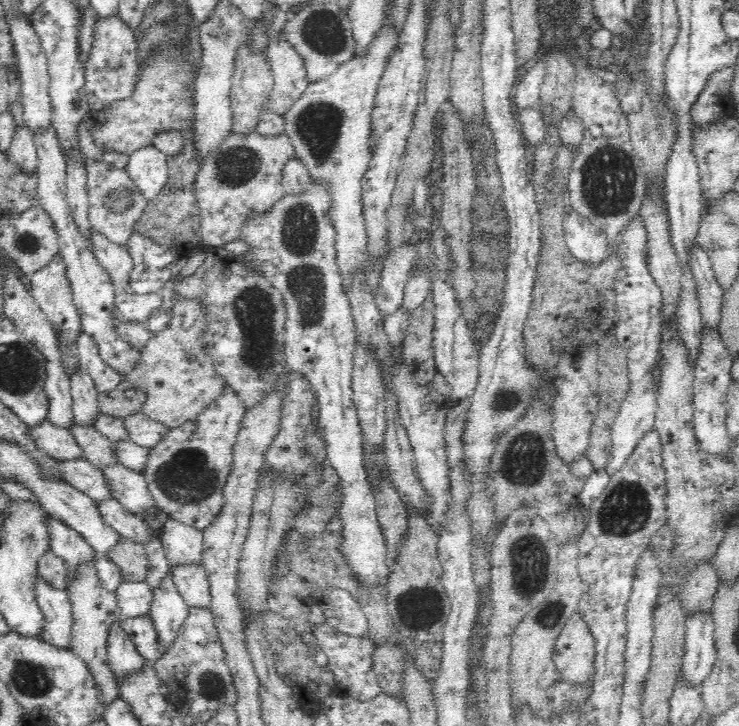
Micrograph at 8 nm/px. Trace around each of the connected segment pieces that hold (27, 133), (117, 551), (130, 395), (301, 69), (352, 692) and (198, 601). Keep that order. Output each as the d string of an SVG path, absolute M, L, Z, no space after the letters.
M17 127L12 144L6 154L26 173L36 173L38 154L35 146L35 134L28 127Z
M122 537L112 552L108 552L108 558L120 567L124 580L130 582L142 582L148 576L148 559L143 545Z
M122 386L108 392L99 392L97 397L100 412L121 419L132 413L142 412L146 400L142 391Z
M285 31L269 40L267 59L274 73L274 86L265 102L270 110L282 116L302 97L311 84L302 57L288 43Z
M326 622L311 626L311 632L317 641L318 649L327 656L327 666L336 682L334 687L342 690L346 697L359 702L373 700L382 693L373 670L373 652L378 645L374 639L340 633Z
M202 563L176 564L176 566L170 566L169 572L172 572L172 579L178 593L183 597L188 607L210 607L212 604L210 582Z

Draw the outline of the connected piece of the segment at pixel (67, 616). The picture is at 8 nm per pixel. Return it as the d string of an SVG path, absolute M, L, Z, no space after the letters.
M38 574L35 594L38 607L46 621L40 640L56 648L70 648L74 620L67 590L48 585Z

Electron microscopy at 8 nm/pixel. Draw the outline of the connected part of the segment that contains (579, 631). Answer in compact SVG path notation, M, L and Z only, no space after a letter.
M577 611L566 622L566 626L556 639L553 661L562 680L573 684L592 682L595 675L596 641L590 628Z

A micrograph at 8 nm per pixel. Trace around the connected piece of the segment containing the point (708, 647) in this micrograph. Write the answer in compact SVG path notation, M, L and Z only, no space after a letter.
M694 612L686 618L686 634L681 674L687 686L701 692L702 682L712 672L717 648L711 612Z

